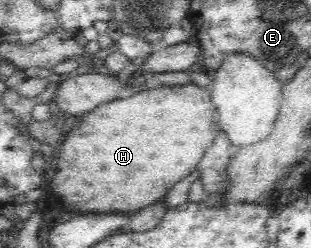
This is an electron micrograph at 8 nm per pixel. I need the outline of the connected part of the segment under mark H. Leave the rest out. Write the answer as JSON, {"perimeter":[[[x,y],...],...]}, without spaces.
{"perimeter":[[[193,83],[147,88],[101,103],[90,113],[79,117],[72,130],[66,133],[62,140],[64,145],[61,143],[57,149],[60,151],[60,163],[52,187],[70,211],[133,215],[160,202],[178,181],[186,179],[197,169],[218,133],[214,124],[215,114],[210,87]]]}

